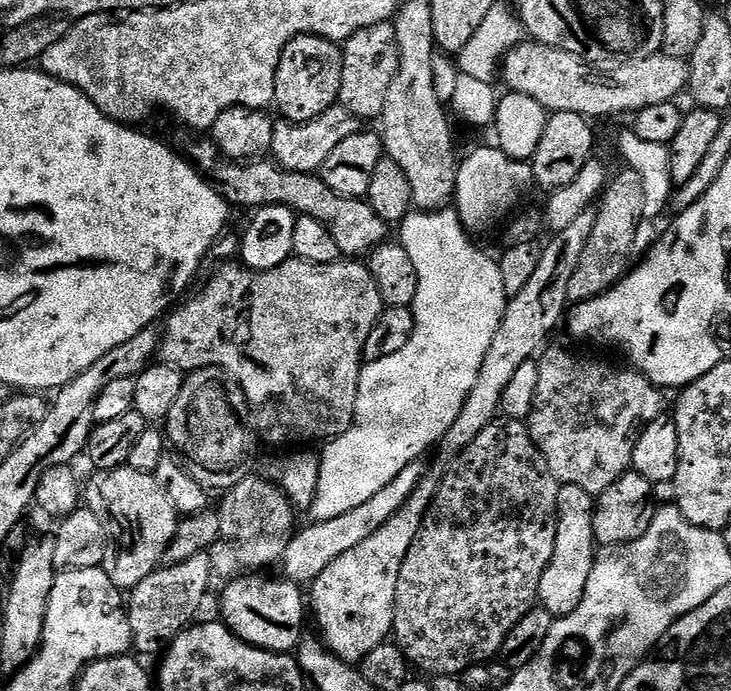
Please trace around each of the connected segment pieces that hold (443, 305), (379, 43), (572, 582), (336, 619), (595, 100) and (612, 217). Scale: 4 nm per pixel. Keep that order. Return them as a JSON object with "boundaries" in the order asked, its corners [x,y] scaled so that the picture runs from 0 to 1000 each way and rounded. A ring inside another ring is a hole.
{"boundaries":[[[[609,298],[594,307],[565,304],[560,307],[551,324],[546,326],[544,336],[547,336],[546,357],[561,368],[561,379],[566,379],[566,391],[572,397],[572,420],[562,444],[569,467],[566,483],[561,489],[561,495],[555,495],[555,501],[550,501],[550,507],[544,507],[544,512],[534,512],[528,518],[510,521],[494,531],[487,598],[482,606],[479,622],[473,622],[466,631],[458,632],[442,644],[443,654],[440,653],[438,660],[435,709],[430,715],[430,726],[424,737],[425,751],[432,755],[462,750],[468,744],[484,738],[484,732],[495,732],[495,726],[512,721],[512,715],[517,715],[517,709],[523,709],[523,703],[534,703],[534,698],[539,698],[539,692],[544,692],[544,686],[550,686],[550,680],[555,680],[555,674],[570,670],[576,664],[573,660],[584,648],[595,650],[601,644],[603,634],[610,628],[610,622],[616,622],[616,616],[621,616],[621,605],[627,605],[648,553],[654,553],[654,535],[659,535],[659,518],[665,518],[665,507],[670,507],[670,495],[676,495],[676,483],[681,483],[681,472],[695,446],[698,430],[691,425],[687,414],[687,391],[683,381],[677,375],[672,376],[670,372],[661,370],[646,355],[647,343],[637,334],[622,300]]],[[[535,33],[518,35],[492,43],[477,58],[469,59],[468,124],[465,126],[464,155],[472,156],[480,168],[494,177],[513,175],[525,161],[528,136],[539,107],[544,107],[547,80],[542,59],[542,42]]],[[[773,700],[762,711],[761,734],[763,757],[758,802],[752,808],[747,831],[741,831],[736,870],[737,878],[752,887],[756,894],[778,891],[793,876],[802,860],[802,842],[807,836],[807,825],[818,809],[818,789],[810,754],[813,719],[791,703]]],[[[581,682],[575,690],[566,715],[558,725],[495,790],[484,790],[484,796],[473,796],[468,808],[457,808],[440,831],[424,847],[424,891],[432,896],[436,925],[445,938],[469,955],[472,961],[491,962],[508,944],[516,942],[525,925],[532,925],[539,883],[542,881],[542,855],[544,854],[544,831],[550,825],[550,813],[588,738],[591,724],[602,706],[605,689],[599,682]]],[[[715,61],[691,80],[687,88],[687,113],[689,110],[691,129],[707,133],[711,139],[724,139],[736,148],[744,161],[784,162],[792,168],[817,171],[815,168],[843,168],[847,162],[869,165],[884,153],[912,151],[926,143],[925,137],[941,126],[943,94],[927,84],[917,84],[899,78],[882,87],[862,87],[844,91],[844,98],[808,98],[795,82],[774,78],[774,72],[763,72],[758,67],[747,67],[732,61]]],[[[855,242],[852,247],[833,259],[814,302],[815,320],[807,337],[807,350],[802,350],[802,362],[796,362],[796,379],[791,379],[785,402],[780,402],[777,431],[784,441],[799,440],[841,417],[860,392],[859,375],[865,370],[865,357],[870,353],[870,340],[876,336],[876,323],[888,297],[878,276],[878,258],[873,258],[866,243]]]]}

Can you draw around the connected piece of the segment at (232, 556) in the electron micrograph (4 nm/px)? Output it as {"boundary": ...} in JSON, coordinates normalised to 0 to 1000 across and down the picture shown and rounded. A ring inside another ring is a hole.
{"boundary":[[[341,686],[305,713],[306,725],[298,734],[298,779],[287,795],[290,832],[297,841],[316,842],[341,831],[356,831],[365,816],[382,818],[387,812],[391,790],[397,790],[408,764],[406,748],[382,705],[368,700],[354,695],[350,686]]]}

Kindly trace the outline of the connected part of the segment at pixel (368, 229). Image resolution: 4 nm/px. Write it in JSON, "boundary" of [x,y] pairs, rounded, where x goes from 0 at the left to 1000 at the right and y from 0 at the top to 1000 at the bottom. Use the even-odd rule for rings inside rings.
{"boundary":[[[289,201],[257,203],[249,216],[259,237],[293,268],[297,282],[312,291],[313,297],[328,301],[354,304],[369,298],[391,298],[406,314],[430,315],[430,321],[440,321],[457,350],[462,350],[462,362],[472,372],[502,372],[527,352],[534,327],[503,297],[502,288],[480,289],[468,287],[446,269],[436,253],[424,249],[393,249],[376,236],[361,234],[316,234],[295,213]]]}

